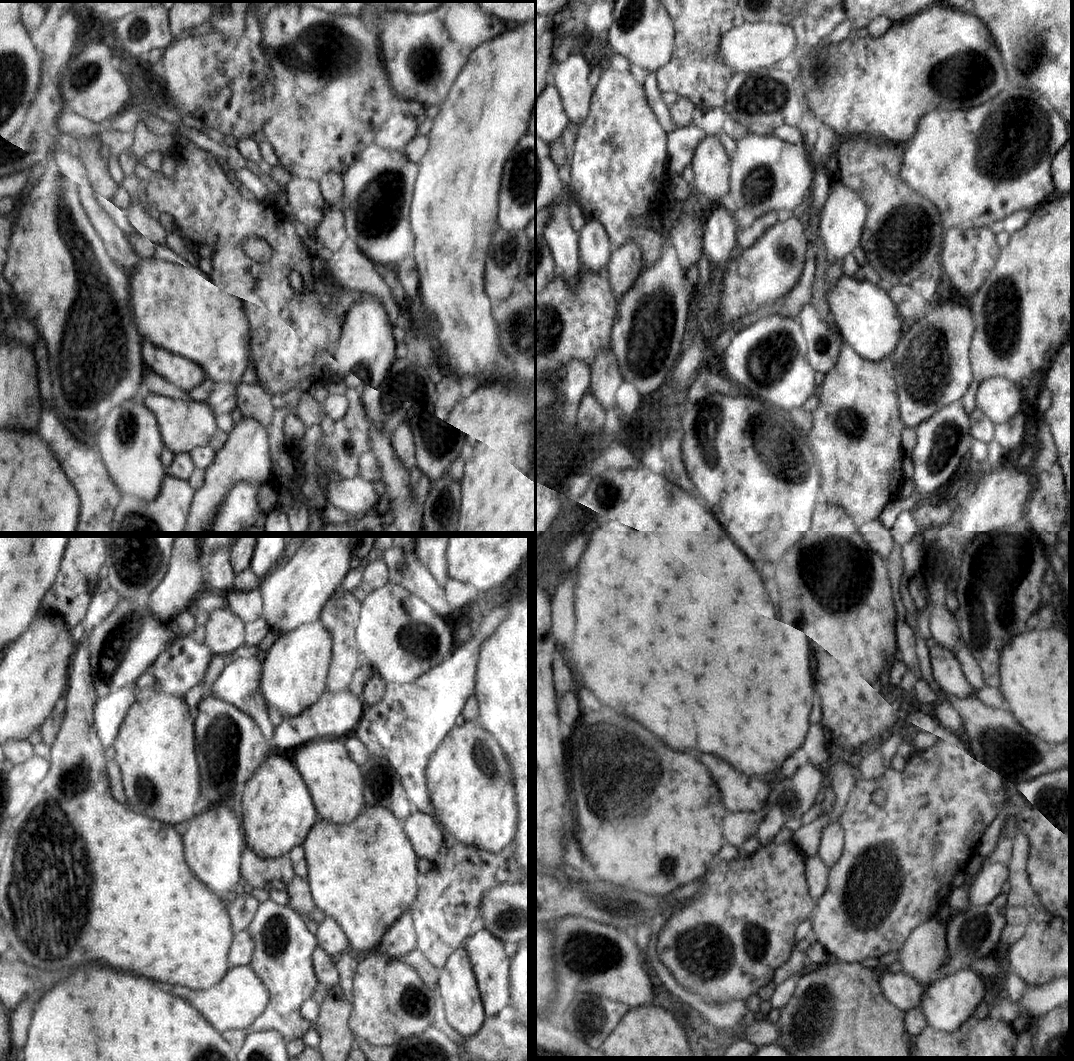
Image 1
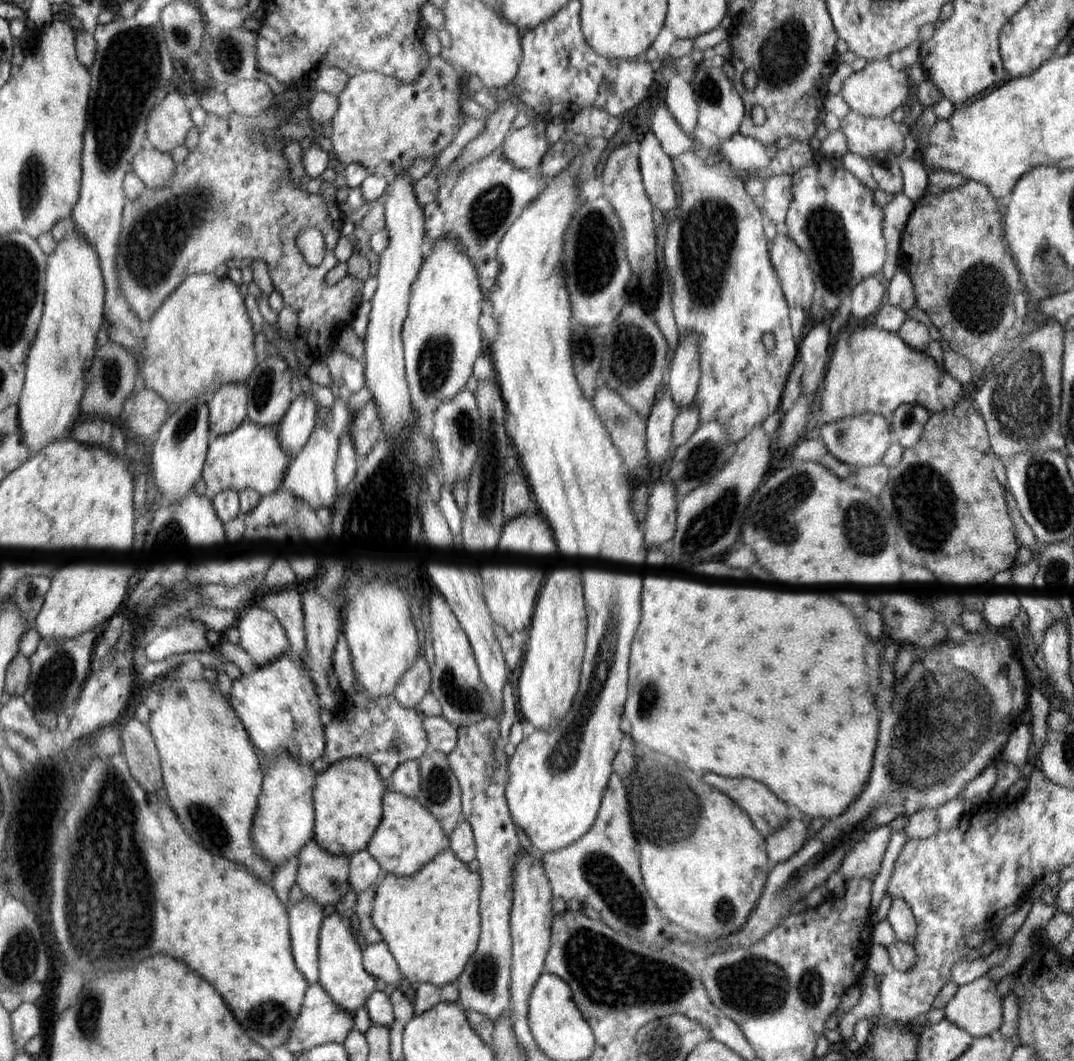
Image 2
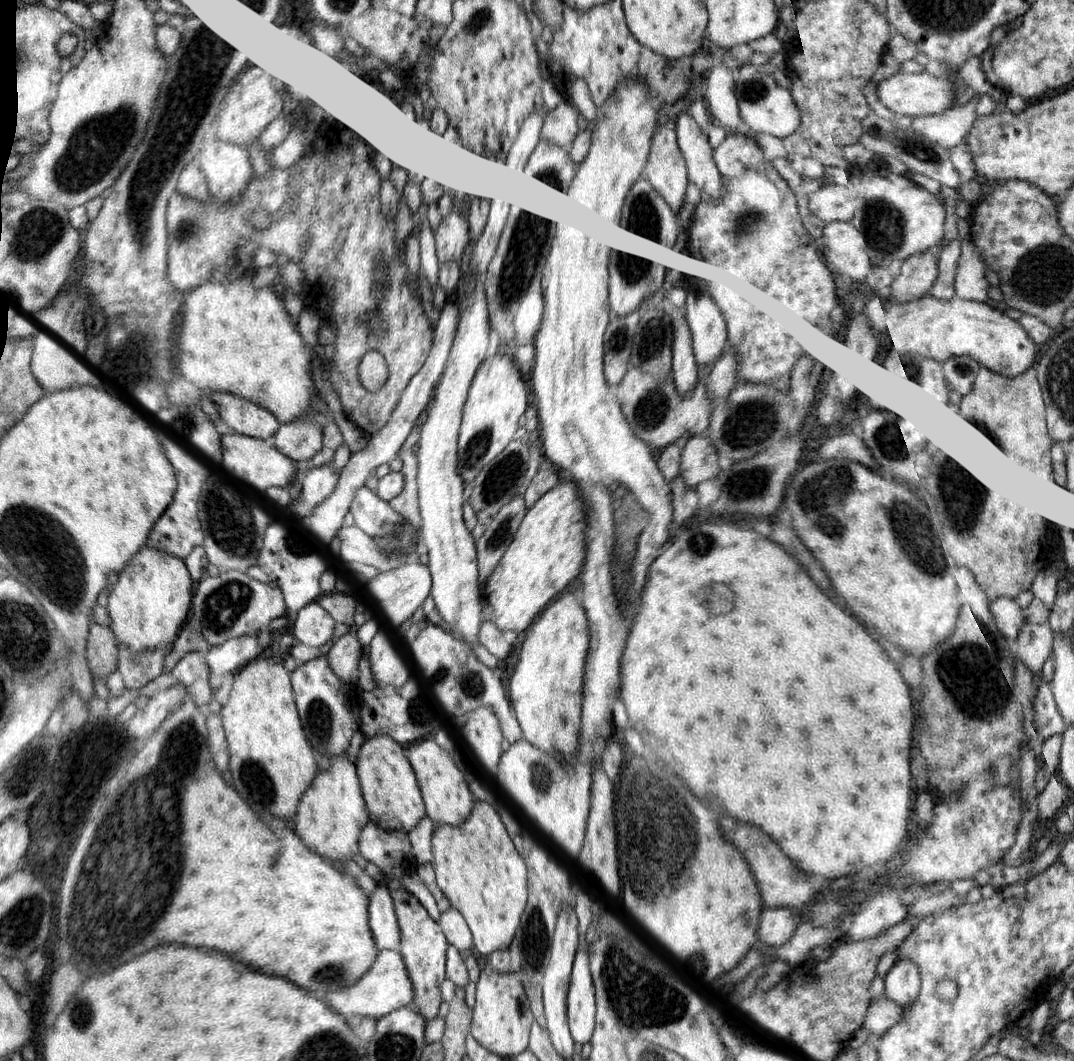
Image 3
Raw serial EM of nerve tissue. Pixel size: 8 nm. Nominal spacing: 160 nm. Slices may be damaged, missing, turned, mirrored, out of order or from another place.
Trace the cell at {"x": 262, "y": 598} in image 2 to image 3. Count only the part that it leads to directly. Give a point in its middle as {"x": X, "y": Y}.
{"x": 340, "y": 606}

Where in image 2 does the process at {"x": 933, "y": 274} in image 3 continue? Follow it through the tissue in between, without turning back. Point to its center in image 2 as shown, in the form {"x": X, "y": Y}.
{"x": 866, "y": 298}

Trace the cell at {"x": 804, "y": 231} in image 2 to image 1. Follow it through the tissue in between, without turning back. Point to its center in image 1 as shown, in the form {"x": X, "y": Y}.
{"x": 767, "y": 174}

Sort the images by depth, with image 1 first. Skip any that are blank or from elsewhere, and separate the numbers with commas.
1, 3, 2

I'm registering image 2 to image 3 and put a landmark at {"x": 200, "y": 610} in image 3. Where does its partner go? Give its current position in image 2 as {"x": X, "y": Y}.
{"x": 129, "y": 621}

